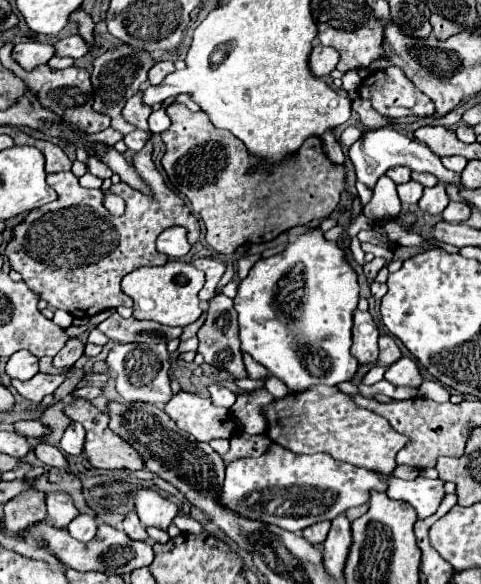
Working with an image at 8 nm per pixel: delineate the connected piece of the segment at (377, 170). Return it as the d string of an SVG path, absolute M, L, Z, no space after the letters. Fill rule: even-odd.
M379 127L379 129L371 129L371 131L363 131L363 135L349 147L349 157L355 165L357 171L357 179L367 183L369 187L373 187L377 183L377 179L395 165L405 165L411 171L429 171L433 173L441 183L455 183L459 185L459 177L455 173L451 173L449 169L443 167L441 157L435 155L427 145L419 143L417 139L409 139L403 133L395 131L393 127Z

